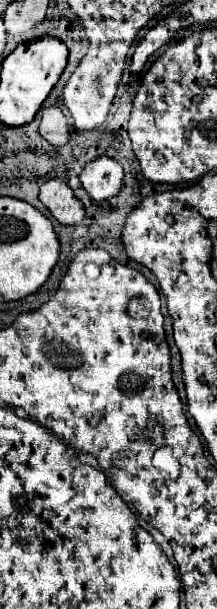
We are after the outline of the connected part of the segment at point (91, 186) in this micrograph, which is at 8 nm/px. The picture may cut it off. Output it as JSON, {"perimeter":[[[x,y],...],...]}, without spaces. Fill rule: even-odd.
{"perimeter":[[[101,156],[83,168],[79,180],[81,180],[81,186],[87,190],[87,194],[93,200],[105,202],[121,192],[123,166],[119,162],[115,162],[113,158]]]}

